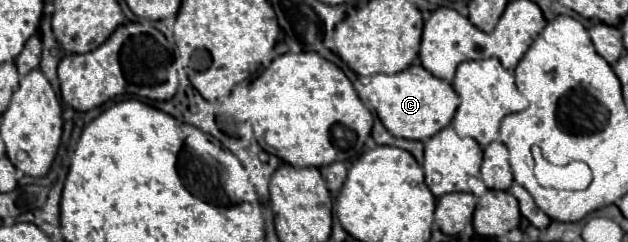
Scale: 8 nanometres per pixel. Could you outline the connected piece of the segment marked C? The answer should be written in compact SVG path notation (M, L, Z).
M411 65L405 71L399 71L395 75L377 73L371 79L369 85L369 103L377 111L377 117L385 125L385 129L393 137L405 137L405 139L429 139L443 127L447 127L459 107L459 95L455 89L447 83L431 75L421 65Z

